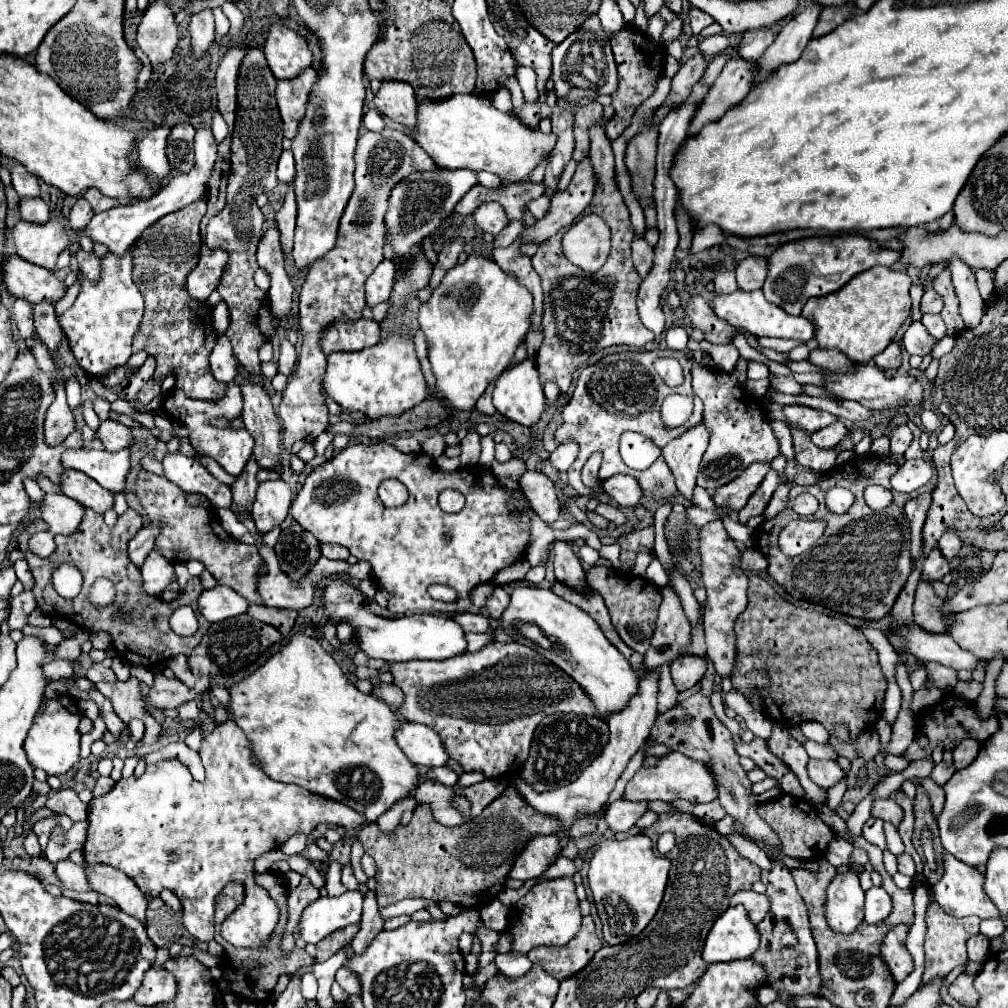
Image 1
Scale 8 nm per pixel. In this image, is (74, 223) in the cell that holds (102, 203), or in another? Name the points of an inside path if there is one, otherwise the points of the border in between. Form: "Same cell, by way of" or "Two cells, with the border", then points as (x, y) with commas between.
Two cells, with the border (82, 196), (90, 204), (90, 207), (92, 208), (92, 211), (95, 214)

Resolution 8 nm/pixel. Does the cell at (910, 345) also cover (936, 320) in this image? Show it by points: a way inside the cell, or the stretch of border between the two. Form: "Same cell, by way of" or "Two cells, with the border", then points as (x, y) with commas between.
Two cells, with the border (921, 321), (924, 324), (924, 327), (926, 327), (926, 329), (928, 330), (928, 333), (932, 335), (934, 339), (937, 340)

